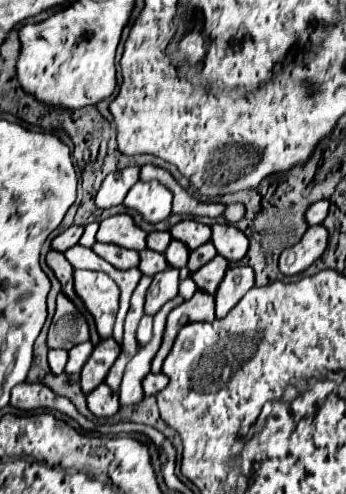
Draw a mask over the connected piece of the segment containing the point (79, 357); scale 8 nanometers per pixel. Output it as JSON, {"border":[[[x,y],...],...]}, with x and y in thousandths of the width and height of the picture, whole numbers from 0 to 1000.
{"border":[[[243,692],[243,696],[225,696],[220,704],[208,704],[197,713],[197,737],[191,737],[191,757],[220,757],[237,749],[237,741],[249,737],[249,729],[260,725],[272,700],[266,692]]]}

